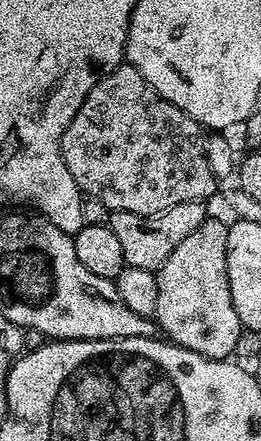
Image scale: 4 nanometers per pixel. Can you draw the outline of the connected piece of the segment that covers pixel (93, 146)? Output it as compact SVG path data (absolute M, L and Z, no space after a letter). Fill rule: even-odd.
M122 64L113 74L103 75L100 81L94 84L94 88L90 88L90 92L86 96L82 108L78 108L74 120L70 120L66 132L60 137L60 147L62 148L62 160L66 160L66 168L70 168L70 176L74 176L74 180L80 185L81 191L83 191L89 199L91 199L90 197L97 198L97 200L105 206L105 211L108 212L121 210L122 212L134 212L144 218L148 218L151 214L166 212L166 208L174 208L174 204L204 202L218 189L218 179L214 176L214 172L210 172L210 160L206 156L206 148L204 147L205 141L205 131L191 116L179 110L174 104L170 104L170 100L163 98L157 90L146 81L142 76L142 72L136 70L135 66Z

